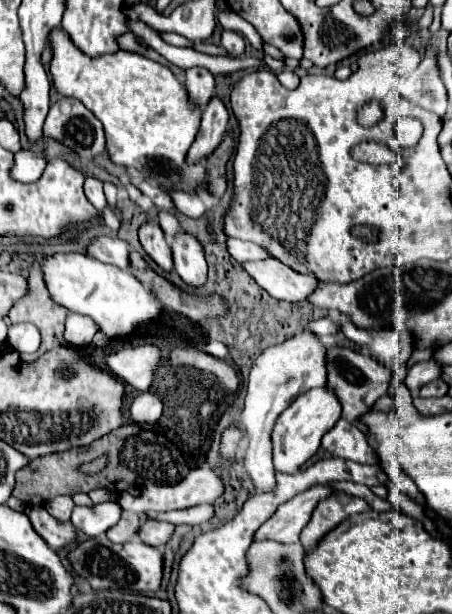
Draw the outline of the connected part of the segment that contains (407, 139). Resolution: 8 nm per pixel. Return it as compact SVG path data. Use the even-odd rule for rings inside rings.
M400 118L396 124L396 138L402 146L414 146L422 136L422 126L416 118Z

